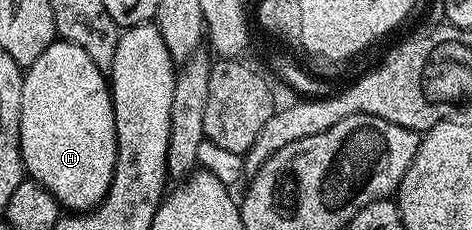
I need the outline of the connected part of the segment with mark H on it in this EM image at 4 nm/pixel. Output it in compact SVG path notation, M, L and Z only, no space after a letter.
M56 40L51 43L49 48L45 48L45 52L41 52L41 56L37 56L37 60L33 60L31 66L26 67L23 76L23 87L21 88L19 147L21 148L26 177L32 182L42 184L59 201L60 207L64 211L90 212L103 201L103 198L107 195L107 191L110 190L113 172L117 164L117 136L115 135L115 113L113 112L113 104L111 103L111 87L108 79L105 77L104 71L99 70L97 64L93 64L93 60L89 60L89 56L85 56L85 52L81 52L81 48L77 48L77 44Z

